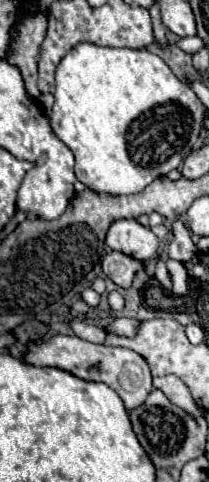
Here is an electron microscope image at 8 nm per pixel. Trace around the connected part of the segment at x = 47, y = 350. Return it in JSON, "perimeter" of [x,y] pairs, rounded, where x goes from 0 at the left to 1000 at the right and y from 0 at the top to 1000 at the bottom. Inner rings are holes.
{"perimeter":[[[254,697],[225,710],[158,710],[158,714],[139,714],[139,734],[120,739],[120,751],[167,755],[167,759],[263,759],[263,763],[321,768],[349,780],[397,784],[397,788],[502,793],[512,801],[560,809],[560,817],[589,826],[608,851],[665,846],[732,809],[732,780],[722,780],[722,768],[713,768],[694,743],[675,743],[665,734],[646,734],[636,726],[608,726],[608,722],[435,714],[368,697]]]}

